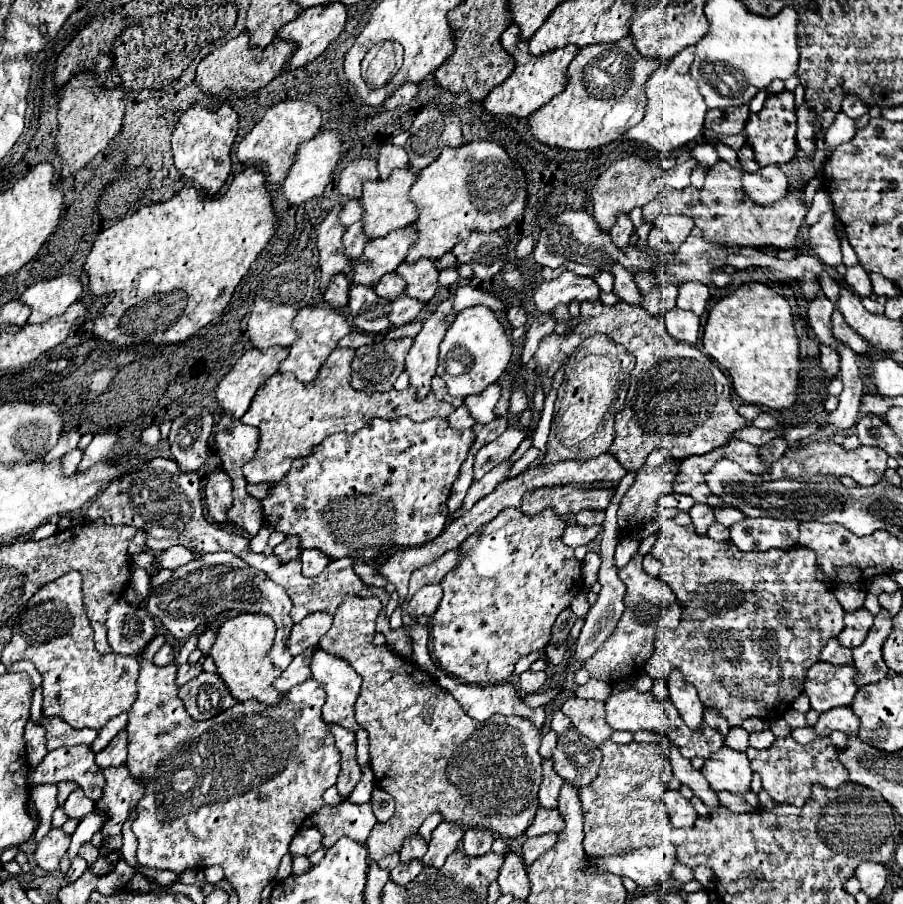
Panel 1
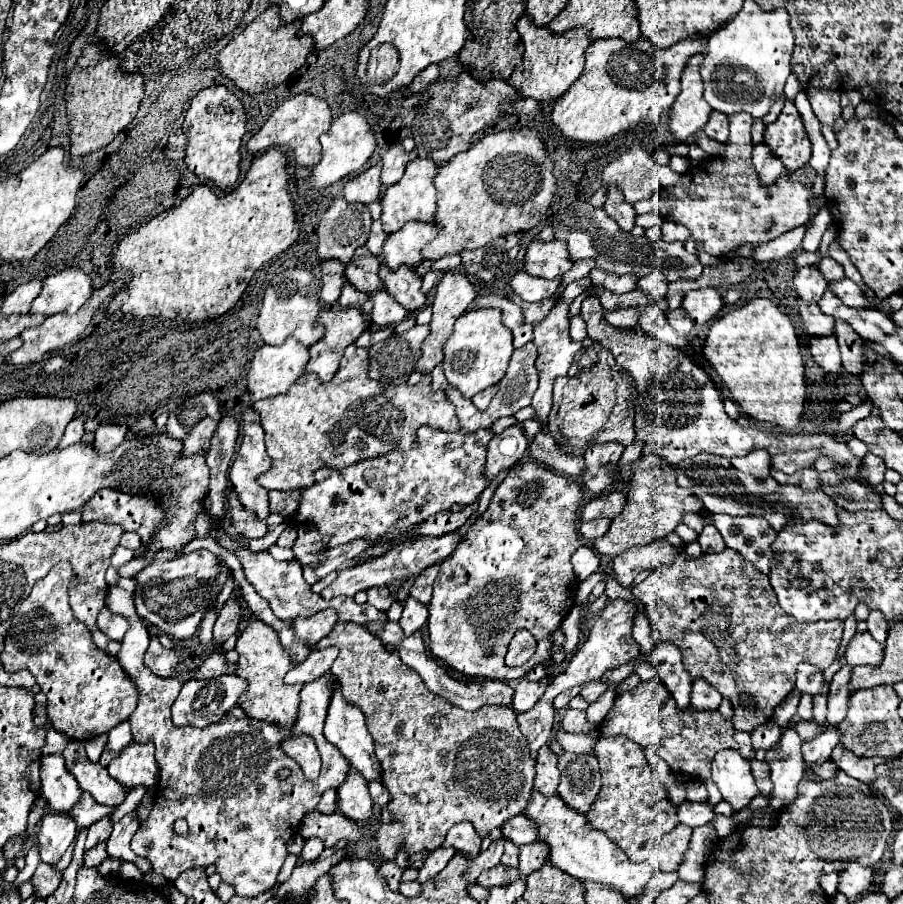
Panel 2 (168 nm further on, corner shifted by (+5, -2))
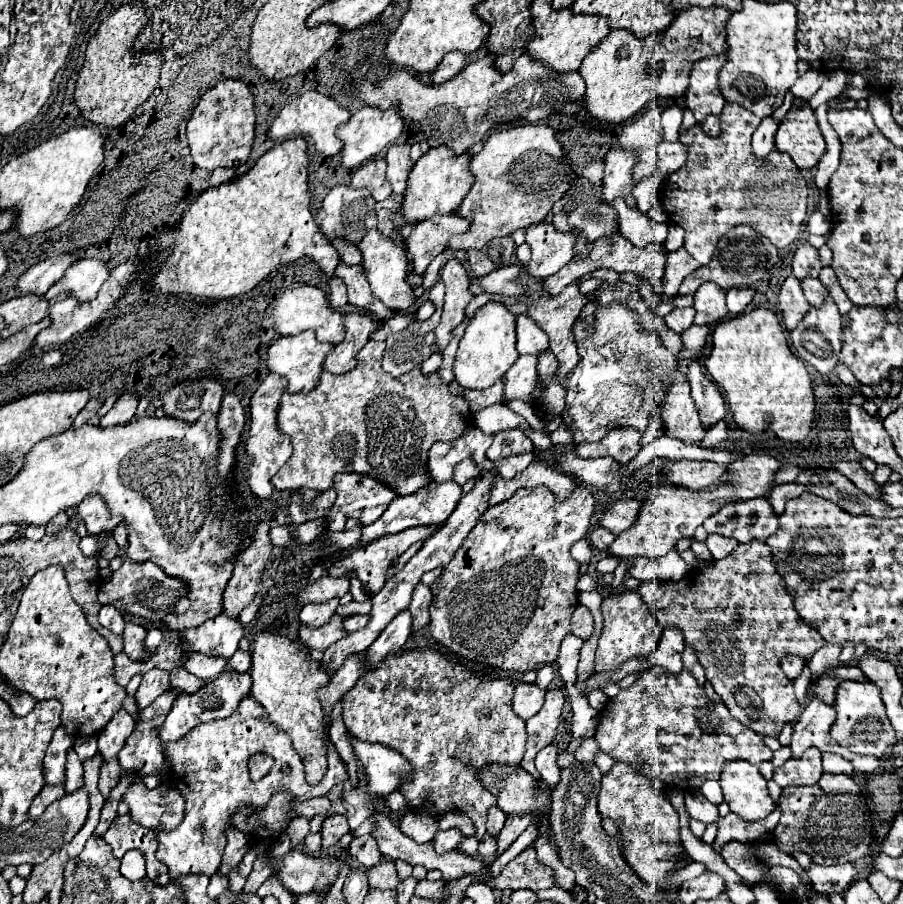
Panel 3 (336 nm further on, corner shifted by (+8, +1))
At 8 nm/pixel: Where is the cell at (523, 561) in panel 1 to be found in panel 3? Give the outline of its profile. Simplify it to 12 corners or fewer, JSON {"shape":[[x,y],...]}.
{"shape":[[594,497],[488,507],[430,585],[430,633],[506,671],[558,659]]}

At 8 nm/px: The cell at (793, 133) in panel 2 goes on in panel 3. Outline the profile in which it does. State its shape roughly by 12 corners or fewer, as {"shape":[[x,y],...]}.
{"shape":[[794,99],[780,121],[776,149],[798,169],[812,169],[826,151],[814,111]]}

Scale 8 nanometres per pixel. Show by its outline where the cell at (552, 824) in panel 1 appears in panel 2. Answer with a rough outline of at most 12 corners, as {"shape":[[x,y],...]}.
{"shape":[[521,814],[501,826],[517,846],[535,842],[535,826]]}

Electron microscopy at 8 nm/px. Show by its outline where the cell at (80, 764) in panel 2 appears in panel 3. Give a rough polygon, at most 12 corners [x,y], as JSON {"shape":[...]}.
{"shape":[[138,777],[122,801],[132,821],[168,831],[184,819],[170,783],[146,789]]}

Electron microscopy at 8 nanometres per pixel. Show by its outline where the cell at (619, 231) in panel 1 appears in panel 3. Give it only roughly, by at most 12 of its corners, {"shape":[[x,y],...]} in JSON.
{"shape":[[624,149],[606,155],[602,201],[622,197],[636,207],[632,165],[636,157]]}

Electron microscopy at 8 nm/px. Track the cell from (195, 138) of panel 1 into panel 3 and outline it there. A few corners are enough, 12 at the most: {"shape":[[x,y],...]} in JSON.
{"shape":[[226,79],[192,109],[186,137],[210,171],[244,165],[254,141],[248,85]]}

